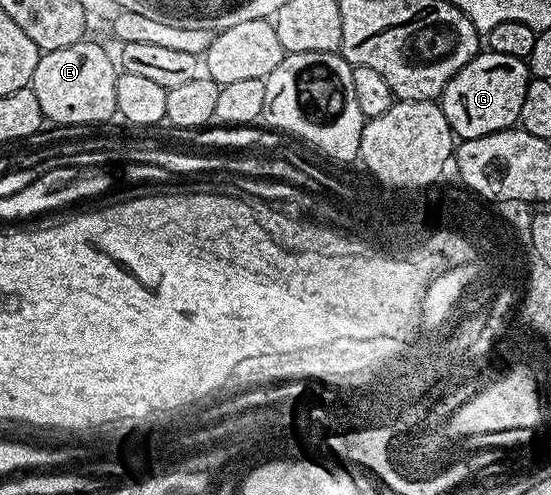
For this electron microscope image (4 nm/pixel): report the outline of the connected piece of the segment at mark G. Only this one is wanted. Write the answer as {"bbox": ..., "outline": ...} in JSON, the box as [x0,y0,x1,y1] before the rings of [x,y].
{"bbox":[440,49,531,139],"outline":[[[483,49],[444,88],[440,105],[448,124],[459,139],[488,136],[492,132],[509,130],[518,122],[524,104],[524,92],[531,80],[525,57]]]}

